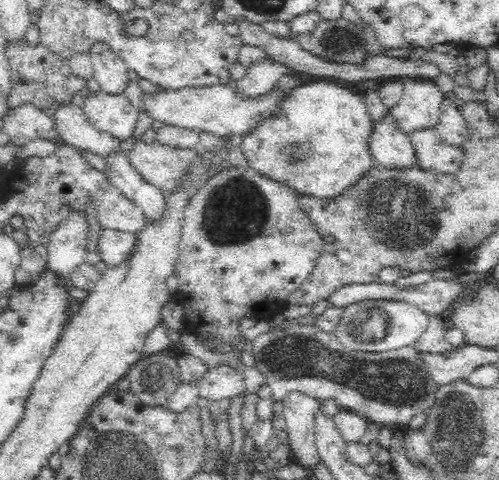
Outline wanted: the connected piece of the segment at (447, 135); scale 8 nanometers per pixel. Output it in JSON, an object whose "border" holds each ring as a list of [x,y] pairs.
{"border":[[[444,100],[435,129],[440,138],[452,146],[461,147],[462,143],[469,139],[464,117],[458,111],[458,106],[450,100]]]}

